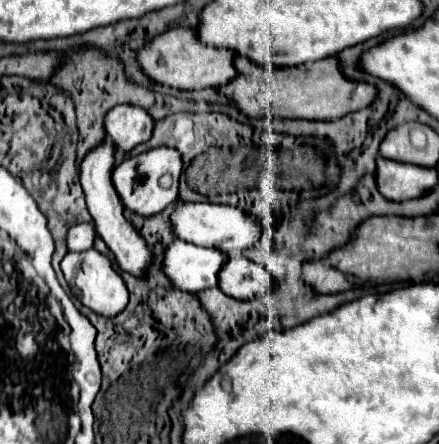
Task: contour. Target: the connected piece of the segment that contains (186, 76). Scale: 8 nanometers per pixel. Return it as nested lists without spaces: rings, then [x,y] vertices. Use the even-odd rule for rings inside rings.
[[[172,28],[158,38],[154,38],[146,48],[140,50],[138,56],[144,72],[160,82],[168,84],[172,88],[182,88],[182,90],[200,90],[208,86],[224,86],[236,76],[236,66],[234,66],[234,52],[228,48],[212,48],[206,46],[196,28]]]

